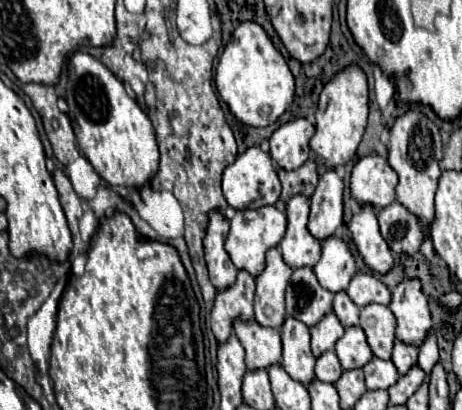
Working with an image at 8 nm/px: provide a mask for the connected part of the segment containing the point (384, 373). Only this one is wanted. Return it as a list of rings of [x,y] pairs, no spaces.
[[[376,357],[364,367],[364,375],[366,375],[366,387],[372,391],[390,389],[398,381],[398,373],[392,361],[380,361]]]

